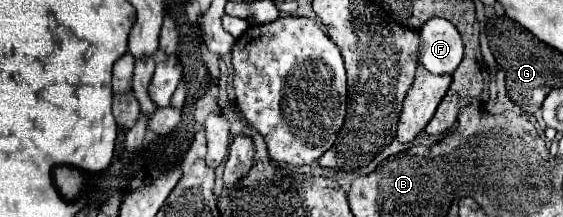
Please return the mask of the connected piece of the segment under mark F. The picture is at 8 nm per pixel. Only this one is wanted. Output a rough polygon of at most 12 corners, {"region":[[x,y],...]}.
{"region":[[432,17],[420,29],[420,63],[454,73],[462,61],[460,33]]}

